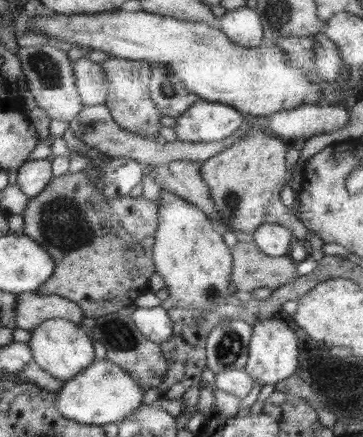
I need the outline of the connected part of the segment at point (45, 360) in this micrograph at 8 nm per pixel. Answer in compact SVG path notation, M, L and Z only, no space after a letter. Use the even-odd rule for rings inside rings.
M59 317L44 320L37 328L33 328L31 340L27 344L33 353L33 362L49 375L63 381L73 379L73 376L85 371L96 359L95 342L81 325Z

